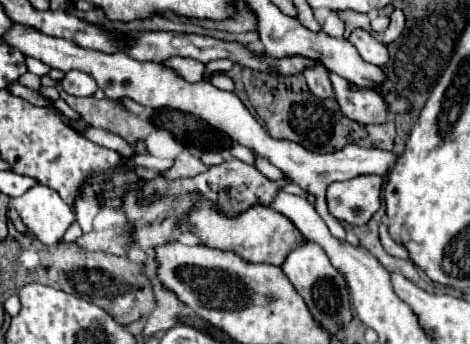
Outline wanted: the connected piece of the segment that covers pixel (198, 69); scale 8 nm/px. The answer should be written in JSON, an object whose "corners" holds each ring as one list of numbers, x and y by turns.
{"corners":[[170,57,164,67,172,69,176,75,180,75,184,81,188,83,198,83,204,79,204,65,200,61,194,59,186,59,186,57]]}

